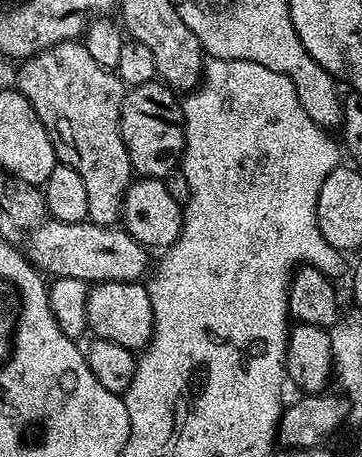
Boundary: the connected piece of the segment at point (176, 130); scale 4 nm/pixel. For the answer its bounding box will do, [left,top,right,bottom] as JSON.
[120,82,184,180]

